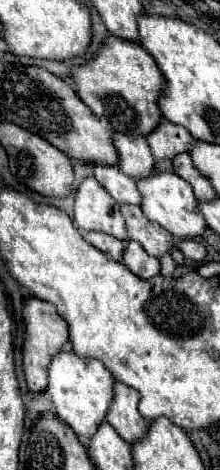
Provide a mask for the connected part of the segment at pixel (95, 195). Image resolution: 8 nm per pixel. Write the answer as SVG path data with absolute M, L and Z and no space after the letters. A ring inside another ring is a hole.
M86 177L78 187L74 203L74 223L80 231L100 231L120 241L128 241L120 203L114 201L94 177Z

